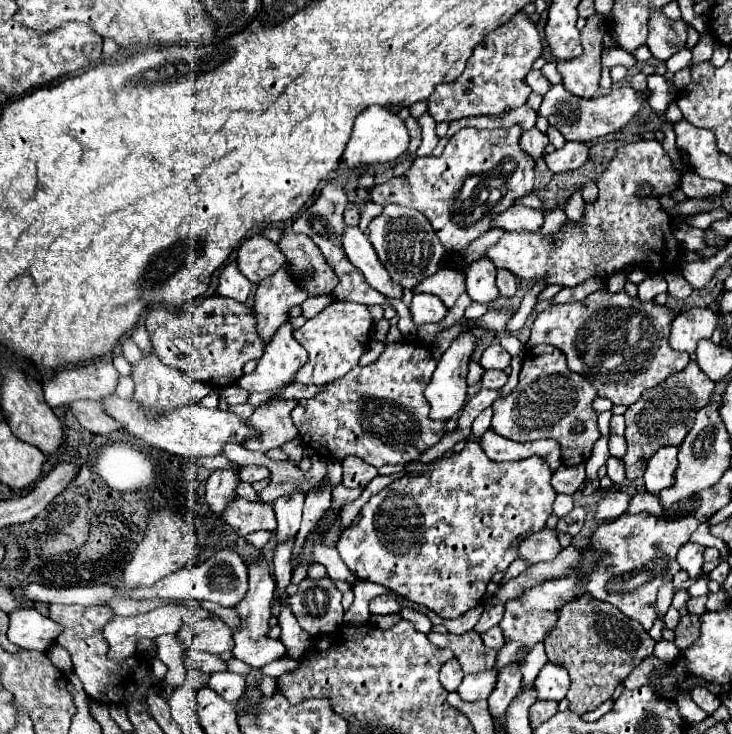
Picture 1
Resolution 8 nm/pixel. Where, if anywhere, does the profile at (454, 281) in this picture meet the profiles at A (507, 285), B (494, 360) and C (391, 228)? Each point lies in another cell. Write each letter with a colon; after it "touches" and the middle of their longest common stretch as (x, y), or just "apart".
A: apart
B: apart
C: touches (431, 275)

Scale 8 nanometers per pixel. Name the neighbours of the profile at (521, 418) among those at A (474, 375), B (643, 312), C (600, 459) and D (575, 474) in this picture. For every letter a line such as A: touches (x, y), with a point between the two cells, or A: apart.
A: apart
B: touches (566, 364)
C: touches (591, 449)
D: touches (572, 465)

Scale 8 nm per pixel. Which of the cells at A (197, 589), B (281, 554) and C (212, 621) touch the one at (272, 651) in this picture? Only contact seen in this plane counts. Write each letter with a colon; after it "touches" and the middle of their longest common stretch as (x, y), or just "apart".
A: touches (246, 590)
B: touches (276, 584)
C: touches (233, 640)

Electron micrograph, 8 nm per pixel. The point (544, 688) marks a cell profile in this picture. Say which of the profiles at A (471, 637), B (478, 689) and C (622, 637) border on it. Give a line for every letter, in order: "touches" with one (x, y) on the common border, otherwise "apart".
A: apart
B: apart
C: touches (567, 672)

